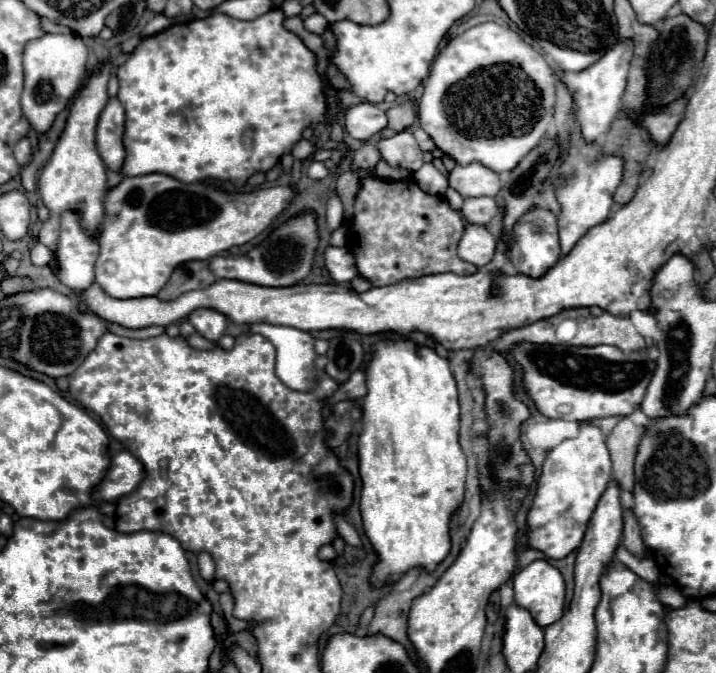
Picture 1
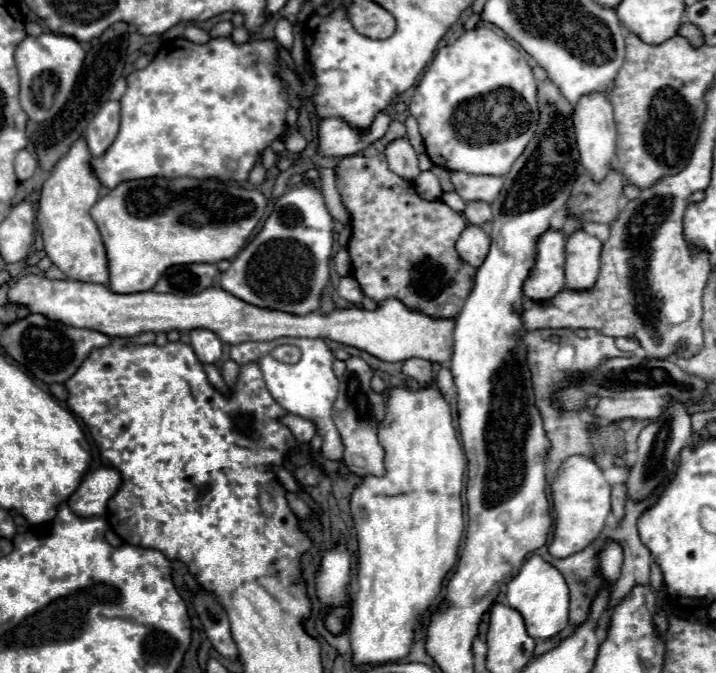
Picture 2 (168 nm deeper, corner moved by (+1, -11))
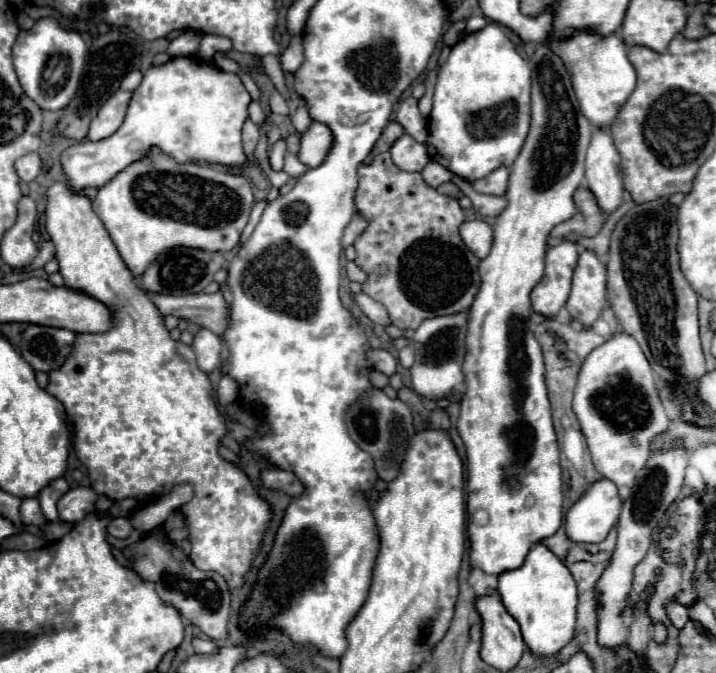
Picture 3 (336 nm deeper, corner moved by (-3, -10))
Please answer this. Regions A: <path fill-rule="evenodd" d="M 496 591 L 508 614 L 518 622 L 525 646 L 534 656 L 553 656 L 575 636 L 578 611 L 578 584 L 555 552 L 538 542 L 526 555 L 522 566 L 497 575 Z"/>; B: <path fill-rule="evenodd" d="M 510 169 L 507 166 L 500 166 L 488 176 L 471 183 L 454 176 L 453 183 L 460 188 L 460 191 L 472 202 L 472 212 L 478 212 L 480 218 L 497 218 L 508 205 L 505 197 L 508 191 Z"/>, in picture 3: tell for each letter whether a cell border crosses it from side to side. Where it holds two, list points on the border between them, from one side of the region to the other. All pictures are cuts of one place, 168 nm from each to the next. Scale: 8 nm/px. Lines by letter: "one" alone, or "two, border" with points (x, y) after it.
A: one
B: two, border (471, 183), (477, 191), (482, 193), (504, 195)

